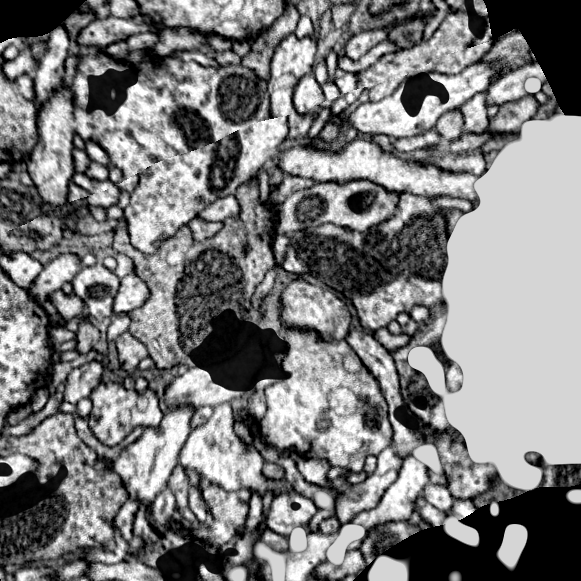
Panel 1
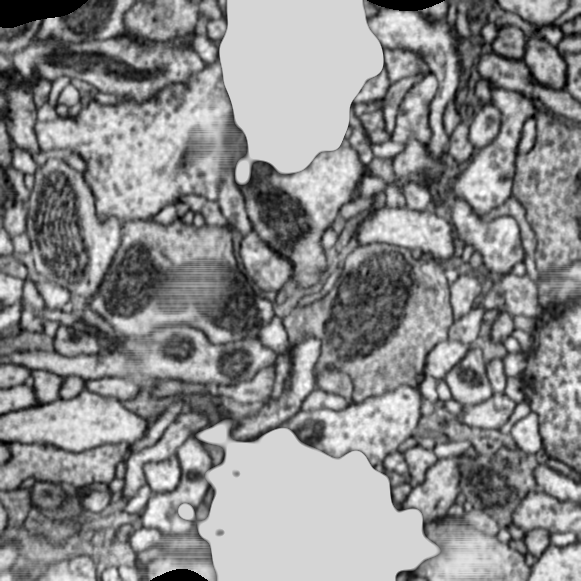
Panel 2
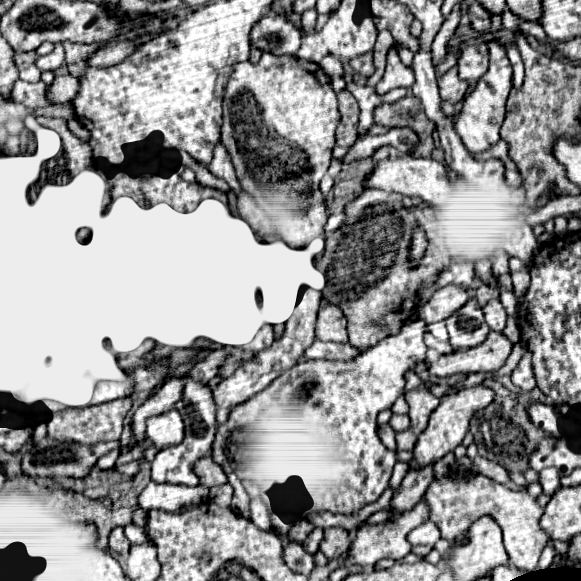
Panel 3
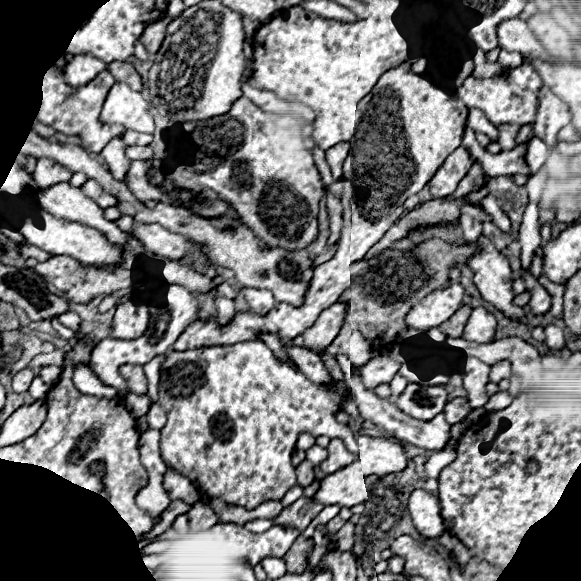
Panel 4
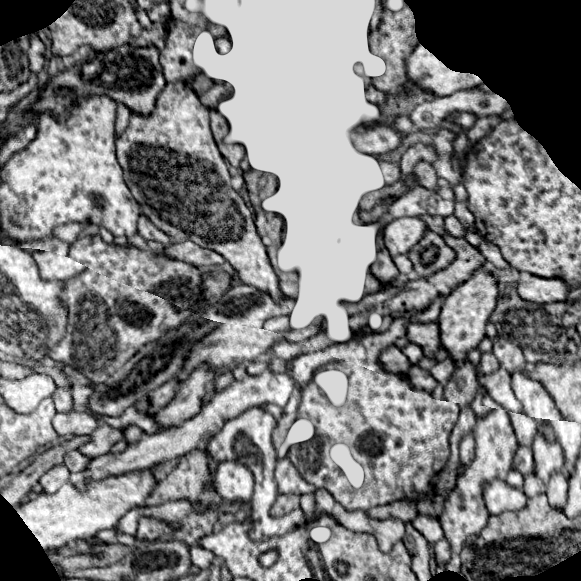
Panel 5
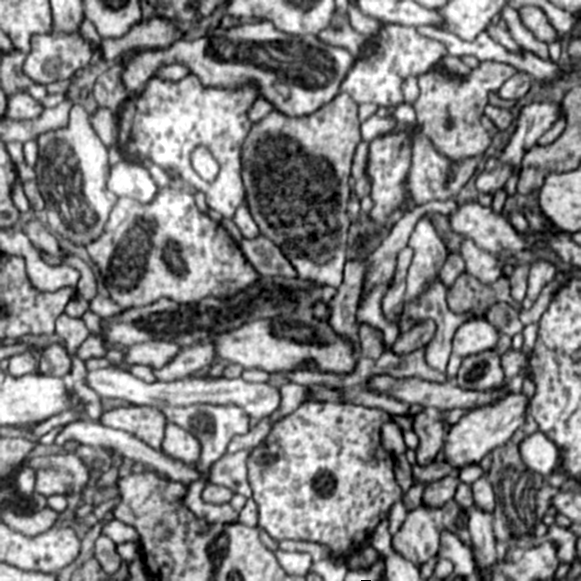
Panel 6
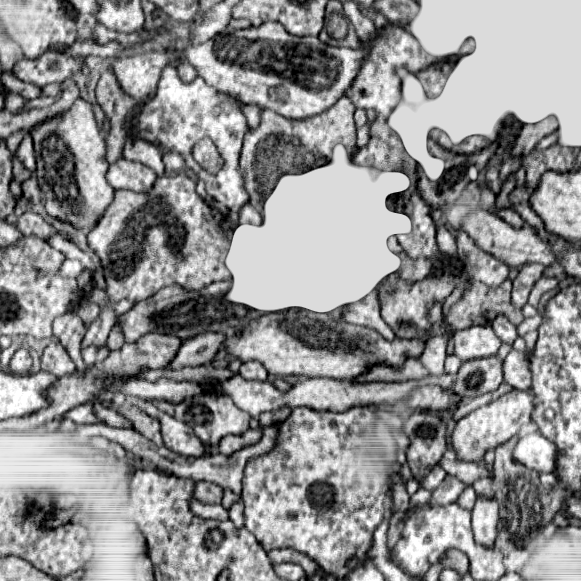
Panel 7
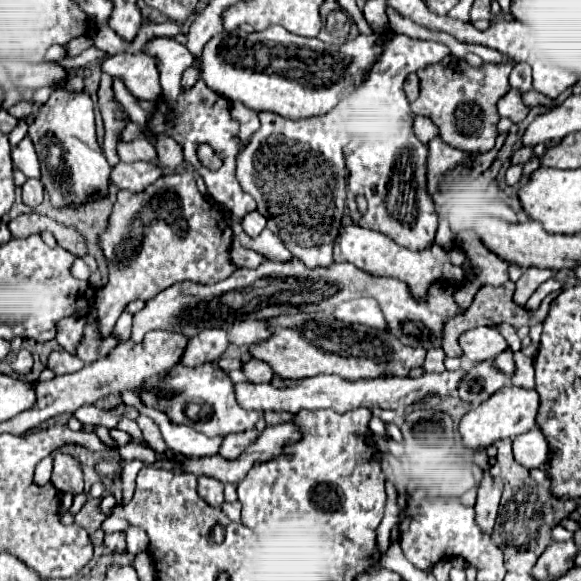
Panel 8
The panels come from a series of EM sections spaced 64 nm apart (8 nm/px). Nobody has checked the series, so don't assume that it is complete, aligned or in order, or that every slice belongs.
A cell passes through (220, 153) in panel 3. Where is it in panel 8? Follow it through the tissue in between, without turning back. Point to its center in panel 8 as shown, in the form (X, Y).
(253, 224)

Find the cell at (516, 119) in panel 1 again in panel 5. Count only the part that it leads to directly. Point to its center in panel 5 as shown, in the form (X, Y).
(57, 476)

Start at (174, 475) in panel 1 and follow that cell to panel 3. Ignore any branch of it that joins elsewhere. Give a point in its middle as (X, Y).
(452, 90)

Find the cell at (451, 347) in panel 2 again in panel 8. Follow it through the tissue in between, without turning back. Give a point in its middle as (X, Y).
(481, 344)

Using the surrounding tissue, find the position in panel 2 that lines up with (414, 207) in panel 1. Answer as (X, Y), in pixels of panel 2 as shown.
(127, 321)

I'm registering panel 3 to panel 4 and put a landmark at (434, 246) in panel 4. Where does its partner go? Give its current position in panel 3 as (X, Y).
(375, 200)

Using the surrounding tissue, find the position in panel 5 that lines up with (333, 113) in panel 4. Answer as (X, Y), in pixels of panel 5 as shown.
(100, 201)

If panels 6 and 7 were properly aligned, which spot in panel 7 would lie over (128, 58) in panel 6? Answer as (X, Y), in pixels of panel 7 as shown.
(132, 56)

